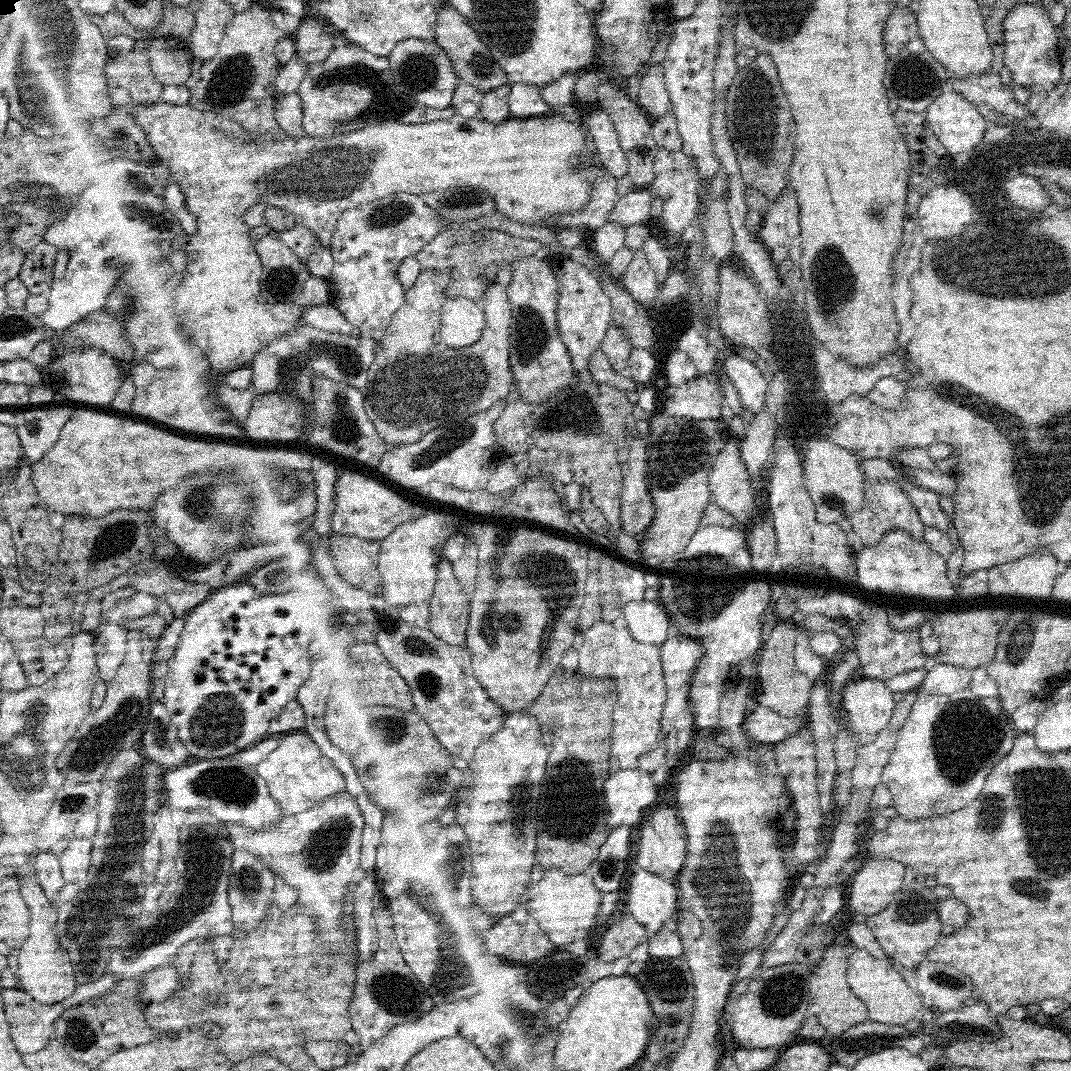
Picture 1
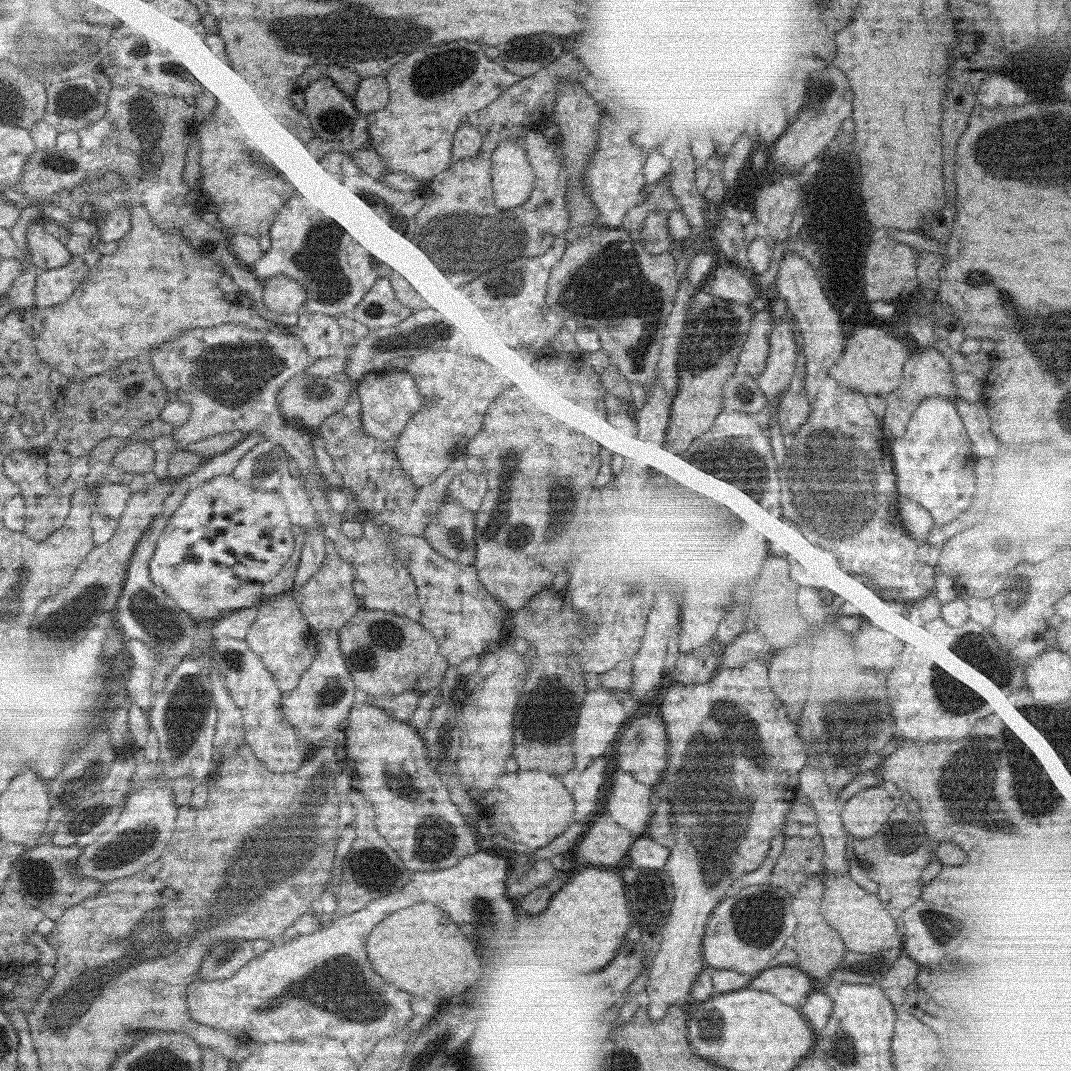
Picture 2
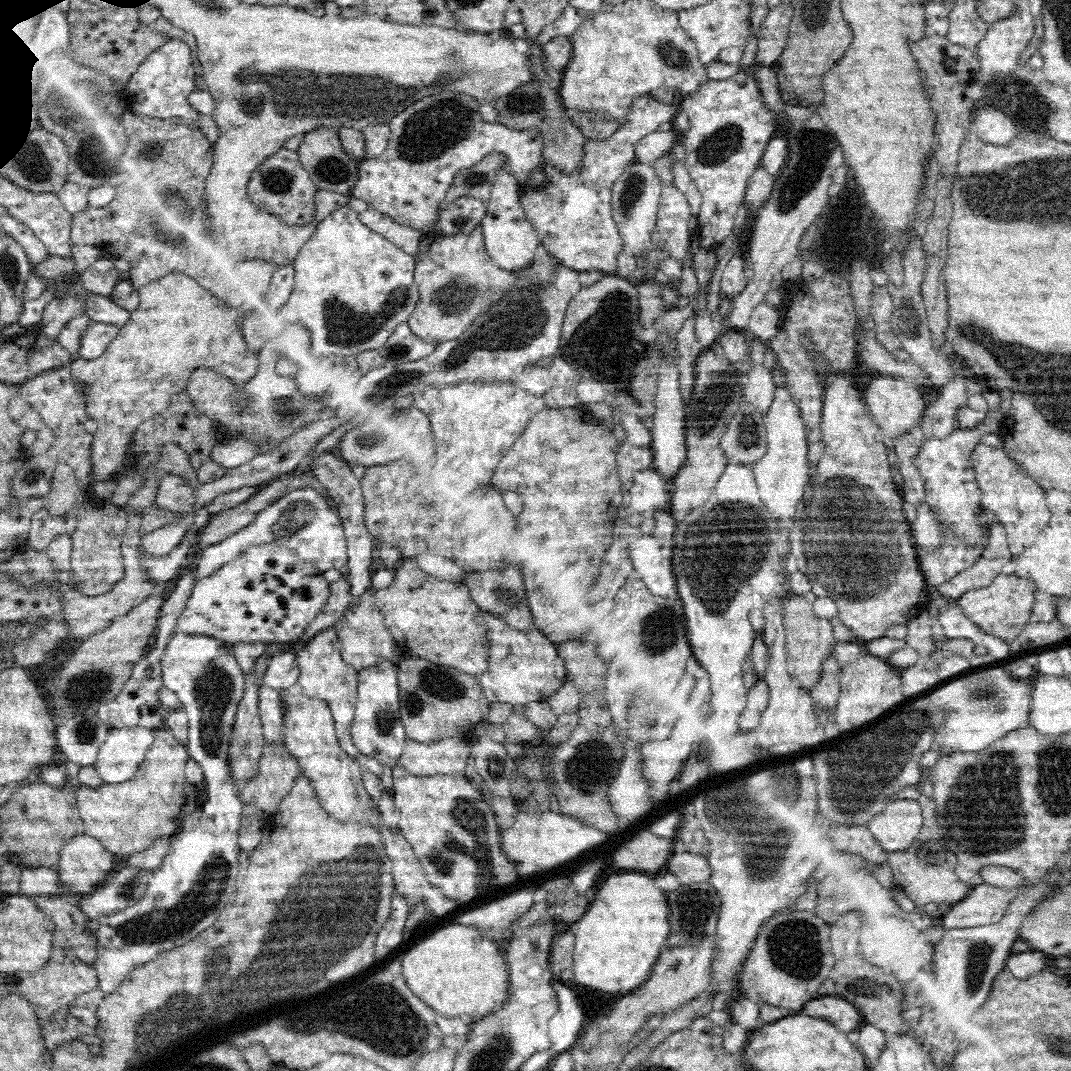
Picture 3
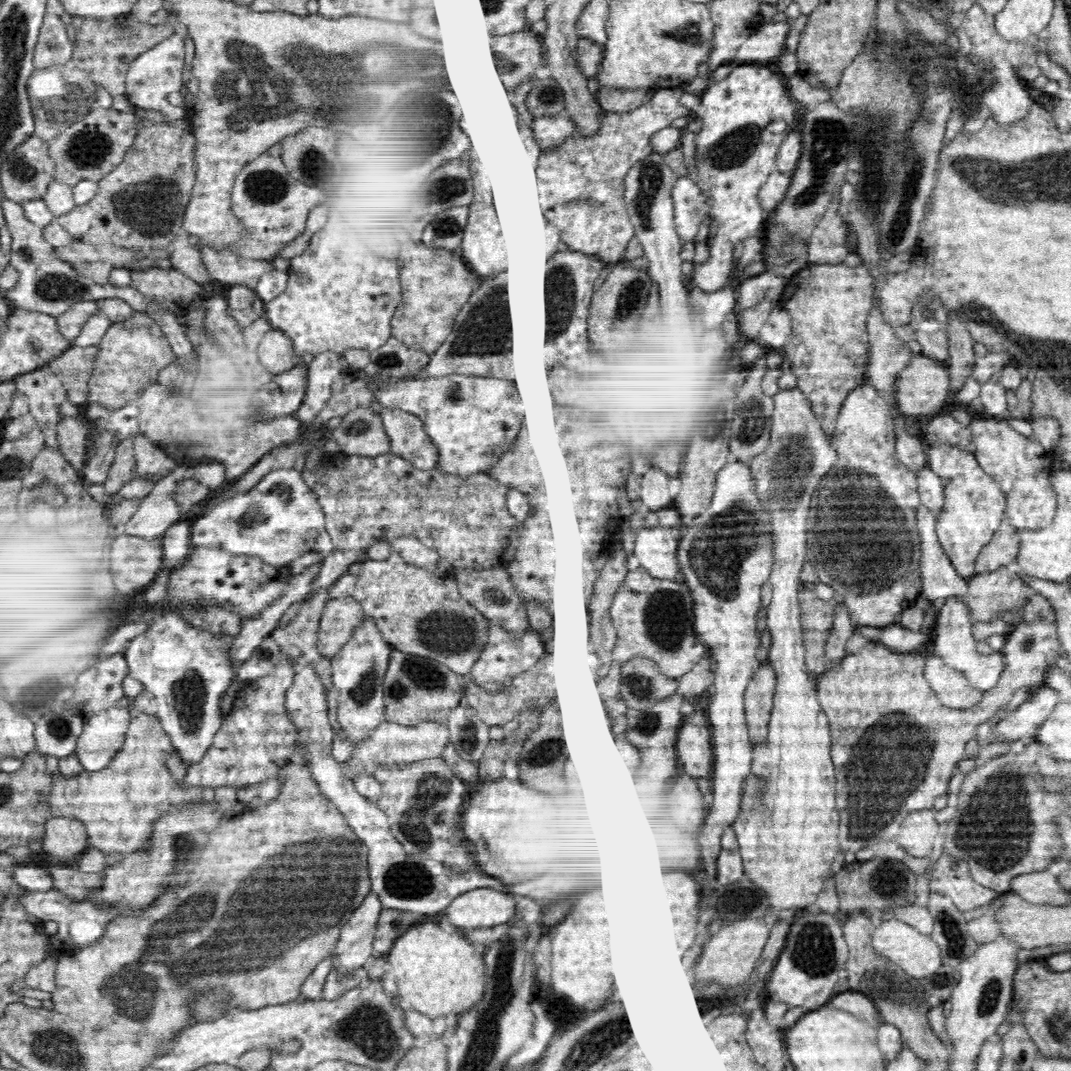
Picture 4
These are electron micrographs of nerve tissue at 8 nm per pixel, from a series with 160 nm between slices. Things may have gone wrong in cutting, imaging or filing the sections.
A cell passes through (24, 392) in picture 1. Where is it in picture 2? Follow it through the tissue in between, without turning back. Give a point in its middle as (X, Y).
(47, 252)

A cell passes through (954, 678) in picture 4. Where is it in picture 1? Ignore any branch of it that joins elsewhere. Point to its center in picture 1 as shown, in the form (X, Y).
(870, 704)

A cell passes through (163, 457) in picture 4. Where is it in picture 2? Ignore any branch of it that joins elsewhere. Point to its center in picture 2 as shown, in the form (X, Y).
(139, 457)

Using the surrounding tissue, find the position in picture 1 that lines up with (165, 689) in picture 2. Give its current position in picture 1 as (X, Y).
(184, 820)

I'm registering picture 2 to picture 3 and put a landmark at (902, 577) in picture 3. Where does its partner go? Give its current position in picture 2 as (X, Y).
(881, 524)

